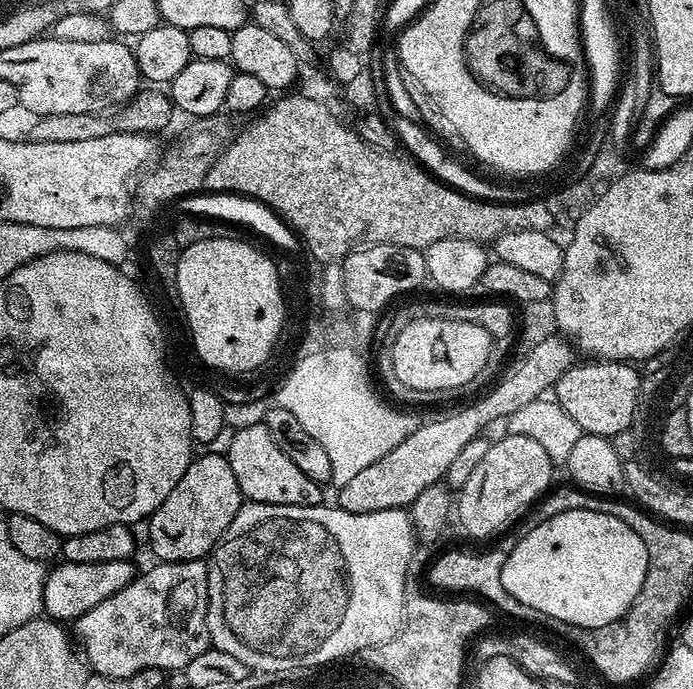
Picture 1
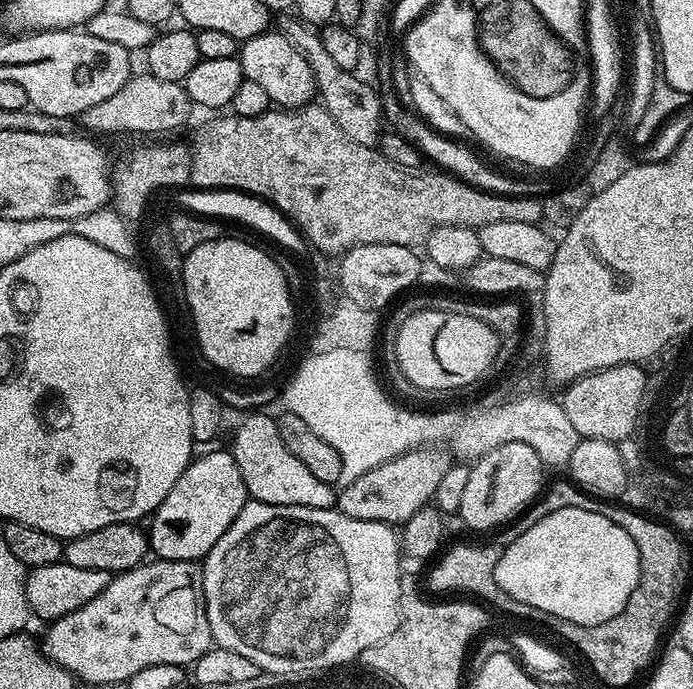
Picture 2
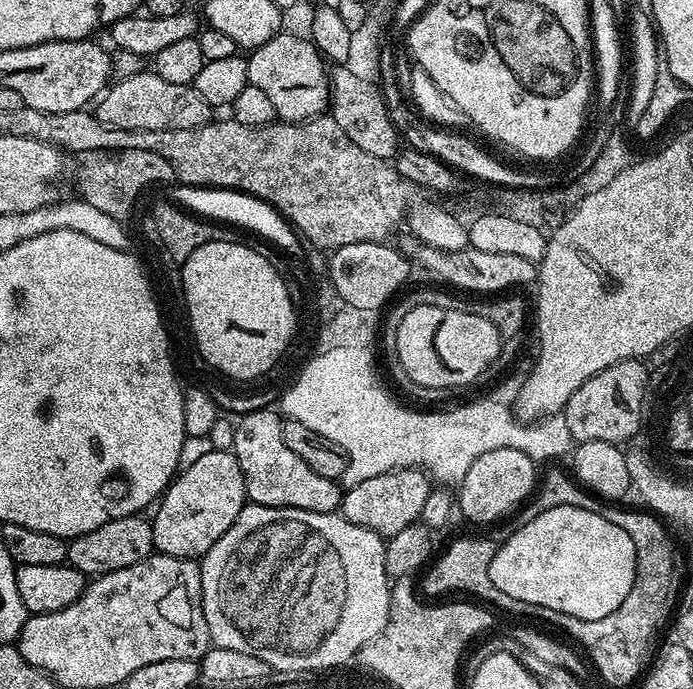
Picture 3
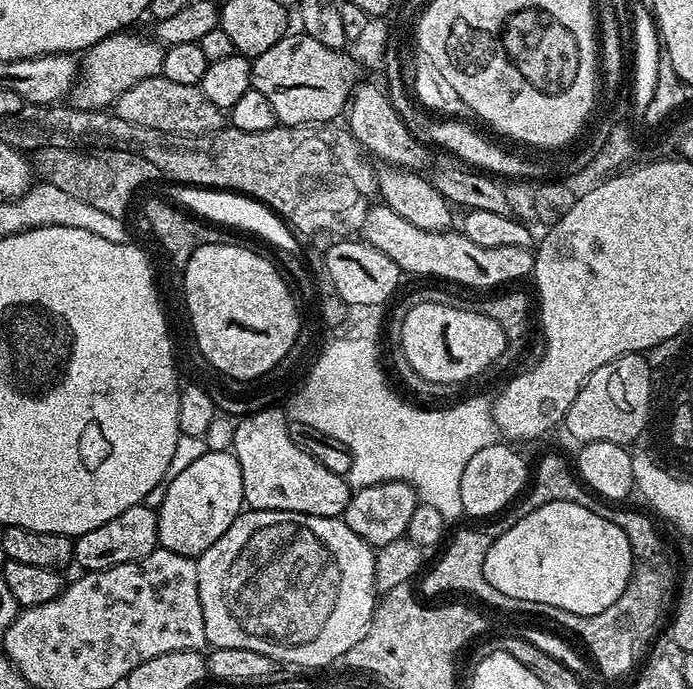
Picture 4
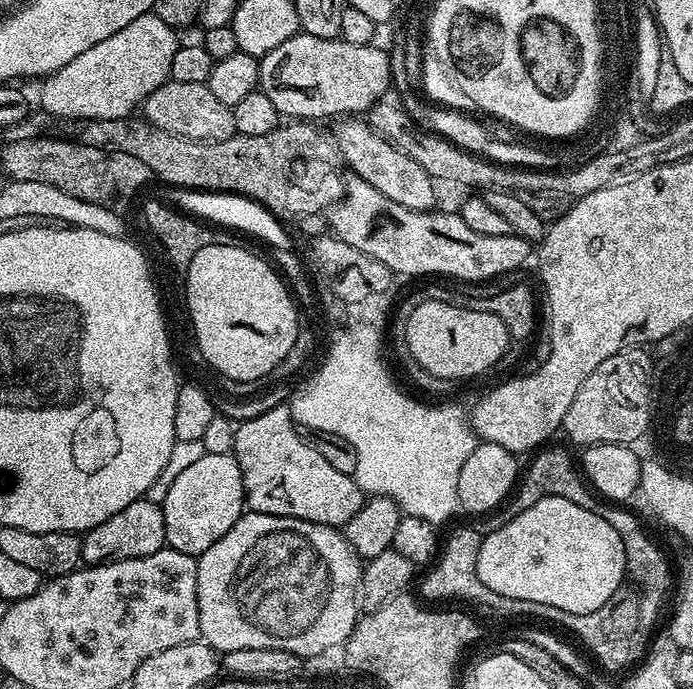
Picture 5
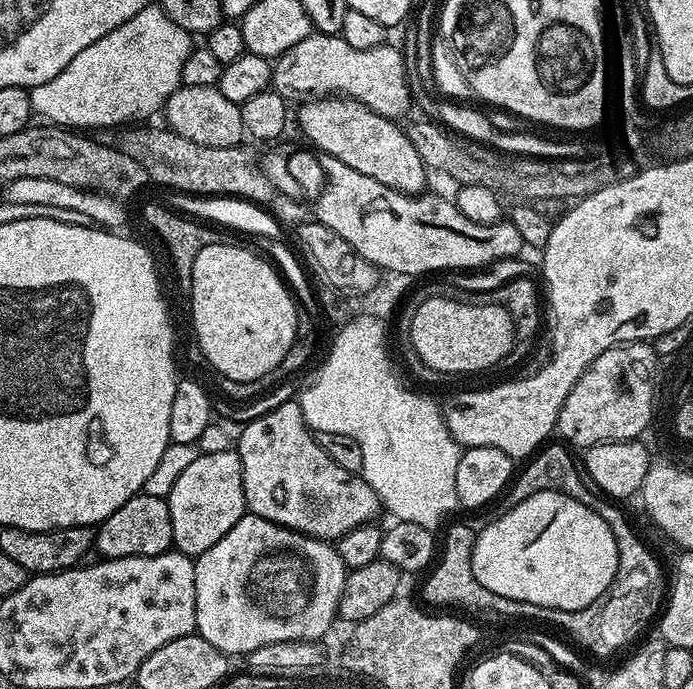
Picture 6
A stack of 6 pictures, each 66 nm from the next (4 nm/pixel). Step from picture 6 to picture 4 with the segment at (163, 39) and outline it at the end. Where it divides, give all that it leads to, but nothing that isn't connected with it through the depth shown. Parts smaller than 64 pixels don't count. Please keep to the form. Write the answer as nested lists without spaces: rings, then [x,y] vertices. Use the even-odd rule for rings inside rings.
[[[125,30],[115,36],[107,36],[83,53],[82,75],[70,89],[71,107],[82,110],[107,109],[115,105],[116,99],[126,90],[130,90],[130,86],[151,76],[161,75],[165,49],[160,41],[151,35],[135,36],[134,33],[135,31]]]

